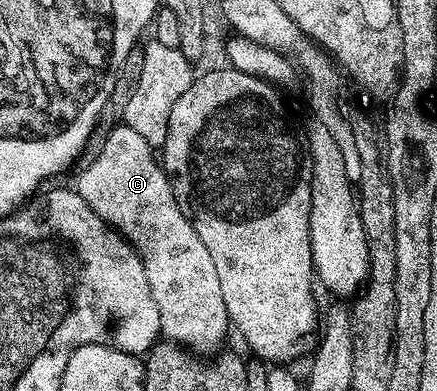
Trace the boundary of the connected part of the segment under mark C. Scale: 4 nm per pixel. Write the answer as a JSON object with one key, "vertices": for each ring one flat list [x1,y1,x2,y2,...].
{"vertices":[[117,124,109,130,106,145,98,158,83,167,85,170,74,183,74,189,109,228,117,230,136,249,142,268,146,268,146,280,150,280,150,292,154,292,154,304,158,304,161,335,197,356,212,356,223,347,220,345,228,330,230,334,218,272,214,268,214,260,210,260,210,252,206,252,206,244,202,244,202,240,198,240,198,232,194,232,192,219,180,209,164,167,157,155,156,158,152,155,151,149,149,139,138,136,134,128]]}

